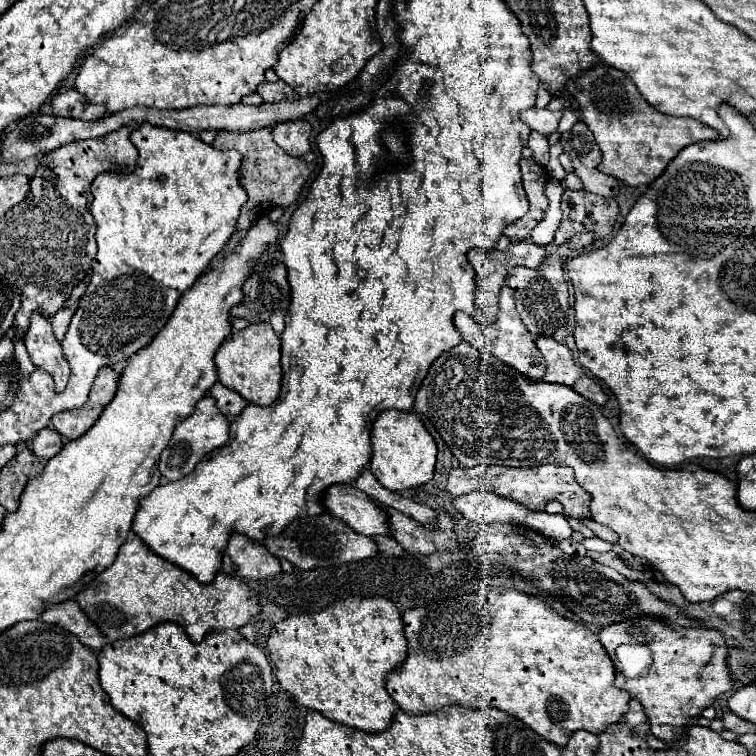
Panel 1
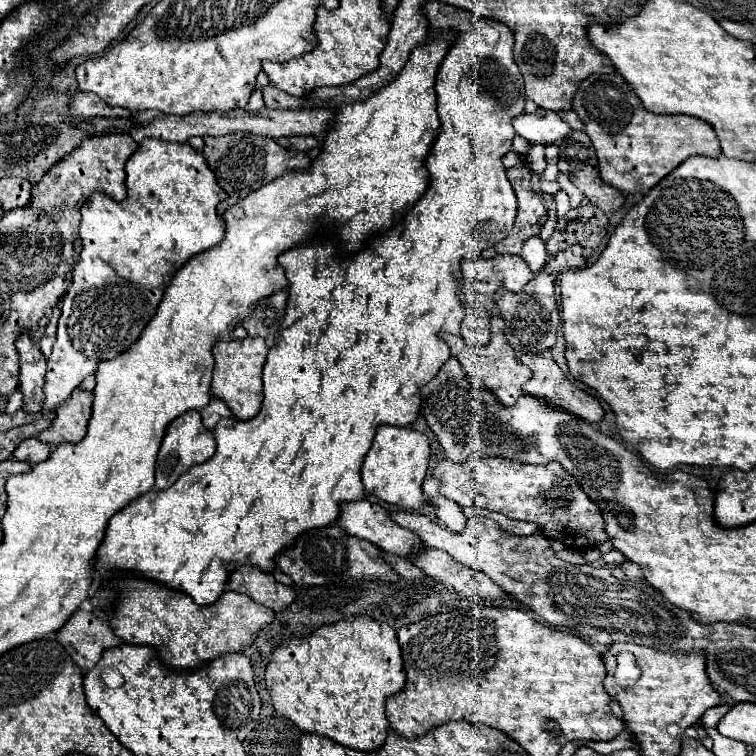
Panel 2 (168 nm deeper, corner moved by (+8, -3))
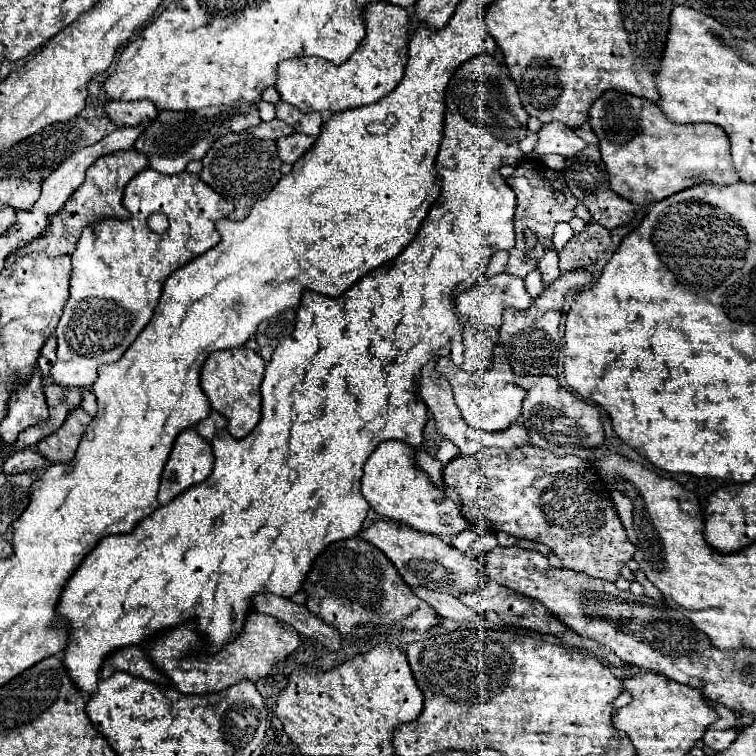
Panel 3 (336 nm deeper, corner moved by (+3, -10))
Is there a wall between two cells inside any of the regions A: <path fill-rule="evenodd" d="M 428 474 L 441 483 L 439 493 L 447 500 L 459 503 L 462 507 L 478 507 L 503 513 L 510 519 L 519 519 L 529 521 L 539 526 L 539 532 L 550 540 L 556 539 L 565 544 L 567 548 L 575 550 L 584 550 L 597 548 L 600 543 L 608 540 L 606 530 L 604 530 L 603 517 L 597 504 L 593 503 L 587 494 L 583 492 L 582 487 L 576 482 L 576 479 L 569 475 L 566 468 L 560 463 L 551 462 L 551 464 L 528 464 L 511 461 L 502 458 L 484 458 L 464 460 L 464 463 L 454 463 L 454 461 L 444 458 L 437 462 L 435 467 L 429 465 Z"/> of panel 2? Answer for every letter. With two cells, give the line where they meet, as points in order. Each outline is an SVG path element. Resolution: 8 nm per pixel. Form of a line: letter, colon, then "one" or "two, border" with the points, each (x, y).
A: one

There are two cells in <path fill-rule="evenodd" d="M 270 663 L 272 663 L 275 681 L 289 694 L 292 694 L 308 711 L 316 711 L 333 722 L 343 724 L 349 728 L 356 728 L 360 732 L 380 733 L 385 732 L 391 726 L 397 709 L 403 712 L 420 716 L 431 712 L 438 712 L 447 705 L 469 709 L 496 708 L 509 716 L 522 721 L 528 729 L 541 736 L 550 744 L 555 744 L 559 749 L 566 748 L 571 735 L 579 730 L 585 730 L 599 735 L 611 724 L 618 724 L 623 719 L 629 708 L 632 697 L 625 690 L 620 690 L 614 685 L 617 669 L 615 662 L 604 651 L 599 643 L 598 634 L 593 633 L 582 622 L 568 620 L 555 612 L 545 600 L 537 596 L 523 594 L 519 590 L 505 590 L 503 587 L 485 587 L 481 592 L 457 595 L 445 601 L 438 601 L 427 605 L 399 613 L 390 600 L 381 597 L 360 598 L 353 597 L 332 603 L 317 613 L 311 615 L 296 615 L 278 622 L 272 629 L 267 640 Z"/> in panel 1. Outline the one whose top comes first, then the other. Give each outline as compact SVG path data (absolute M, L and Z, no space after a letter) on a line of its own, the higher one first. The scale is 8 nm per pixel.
M485 587L485 590L481 590L481 592L468 593L465 596L457 595L457 597L438 601L426 607L406 611L402 613L402 622L404 624L404 637L408 642L407 657L398 670L386 676L386 690L395 702L397 709L413 716L438 712L439 709L447 705L458 705L458 707L469 709L496 708L500 712L505 712L509 716L514 716L515 719L519 719L536 735L562 749L566 748L571 735L575 732L585 730L599 735L611 724L618 724L628 711L629 701L632 697L627 691L620 690L614 685L617 673L615 662L611 661L611 657L599 643L598 634L593 633L582 622L563 618L545 600L541 600L537 596L529 596L529 594L523 594L519 590L505 590L503 587Z
M353 597L343 599L332 603L317 613L311 615L296 615L278 622L277 625L272 629L269 639L267 640L267 649L269 651L270 663L272 663L274 671L275 681L277 681L281 687L283 687L289 694L292 694L297 700L297 703L301 704L308 711L316 711L319 714L325 716L333 722L343 724L349 728L356 728L360 732L367 733L380 733L385 732L391 726L391 722L395 717L397 707L395 702L389 696L389 692L386 690L386 676L389 673L399 669L399 666L405 661L408 652L408 642L404 637L404 624L402 622L402 613L397 611L397 608L390 600L383 599L381 597L373 598L360 598Z

